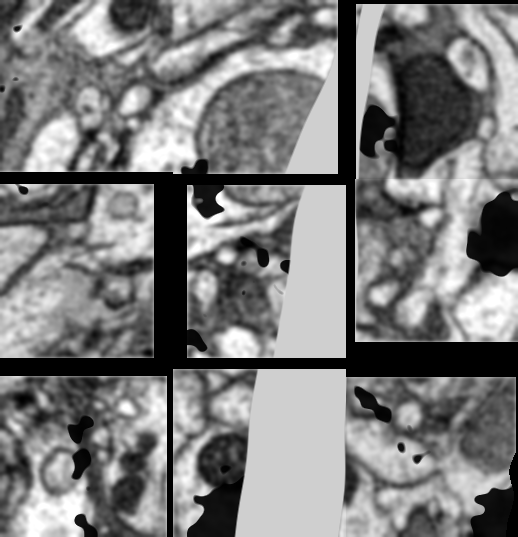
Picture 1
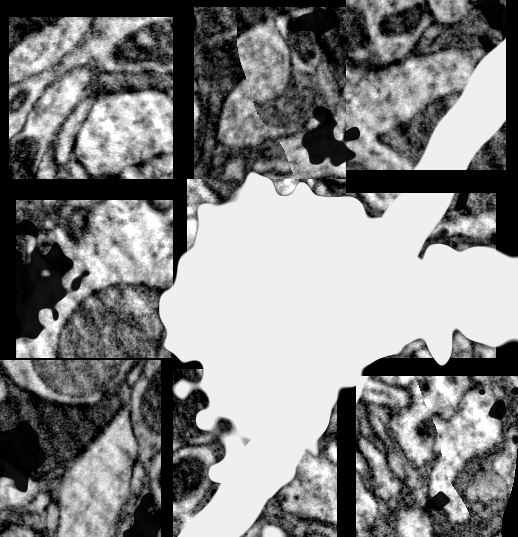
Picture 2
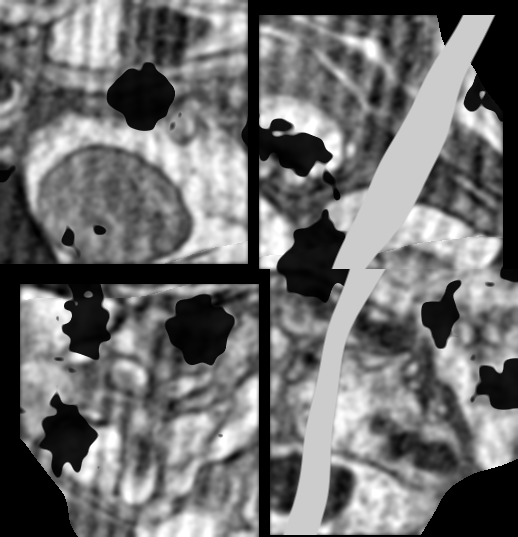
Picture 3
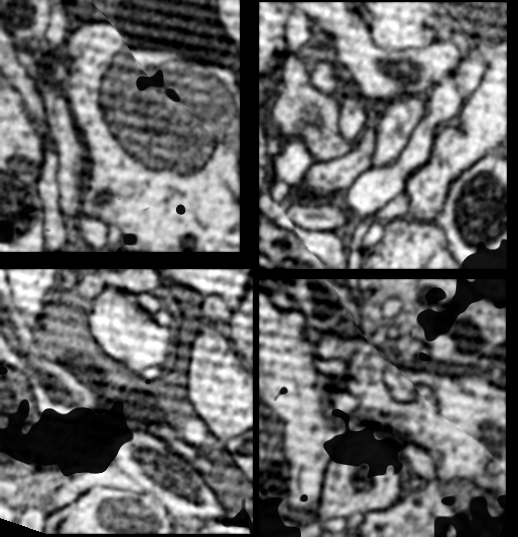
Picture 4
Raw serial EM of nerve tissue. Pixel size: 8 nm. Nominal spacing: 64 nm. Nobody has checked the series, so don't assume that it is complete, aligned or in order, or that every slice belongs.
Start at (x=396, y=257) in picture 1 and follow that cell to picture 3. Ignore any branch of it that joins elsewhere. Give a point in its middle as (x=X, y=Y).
(x=129, y=376)

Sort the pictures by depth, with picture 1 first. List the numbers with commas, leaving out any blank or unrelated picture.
1, 4, 3, 2

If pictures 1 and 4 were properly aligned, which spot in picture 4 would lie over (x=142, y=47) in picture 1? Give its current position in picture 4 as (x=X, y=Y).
(x=47, y=201)

